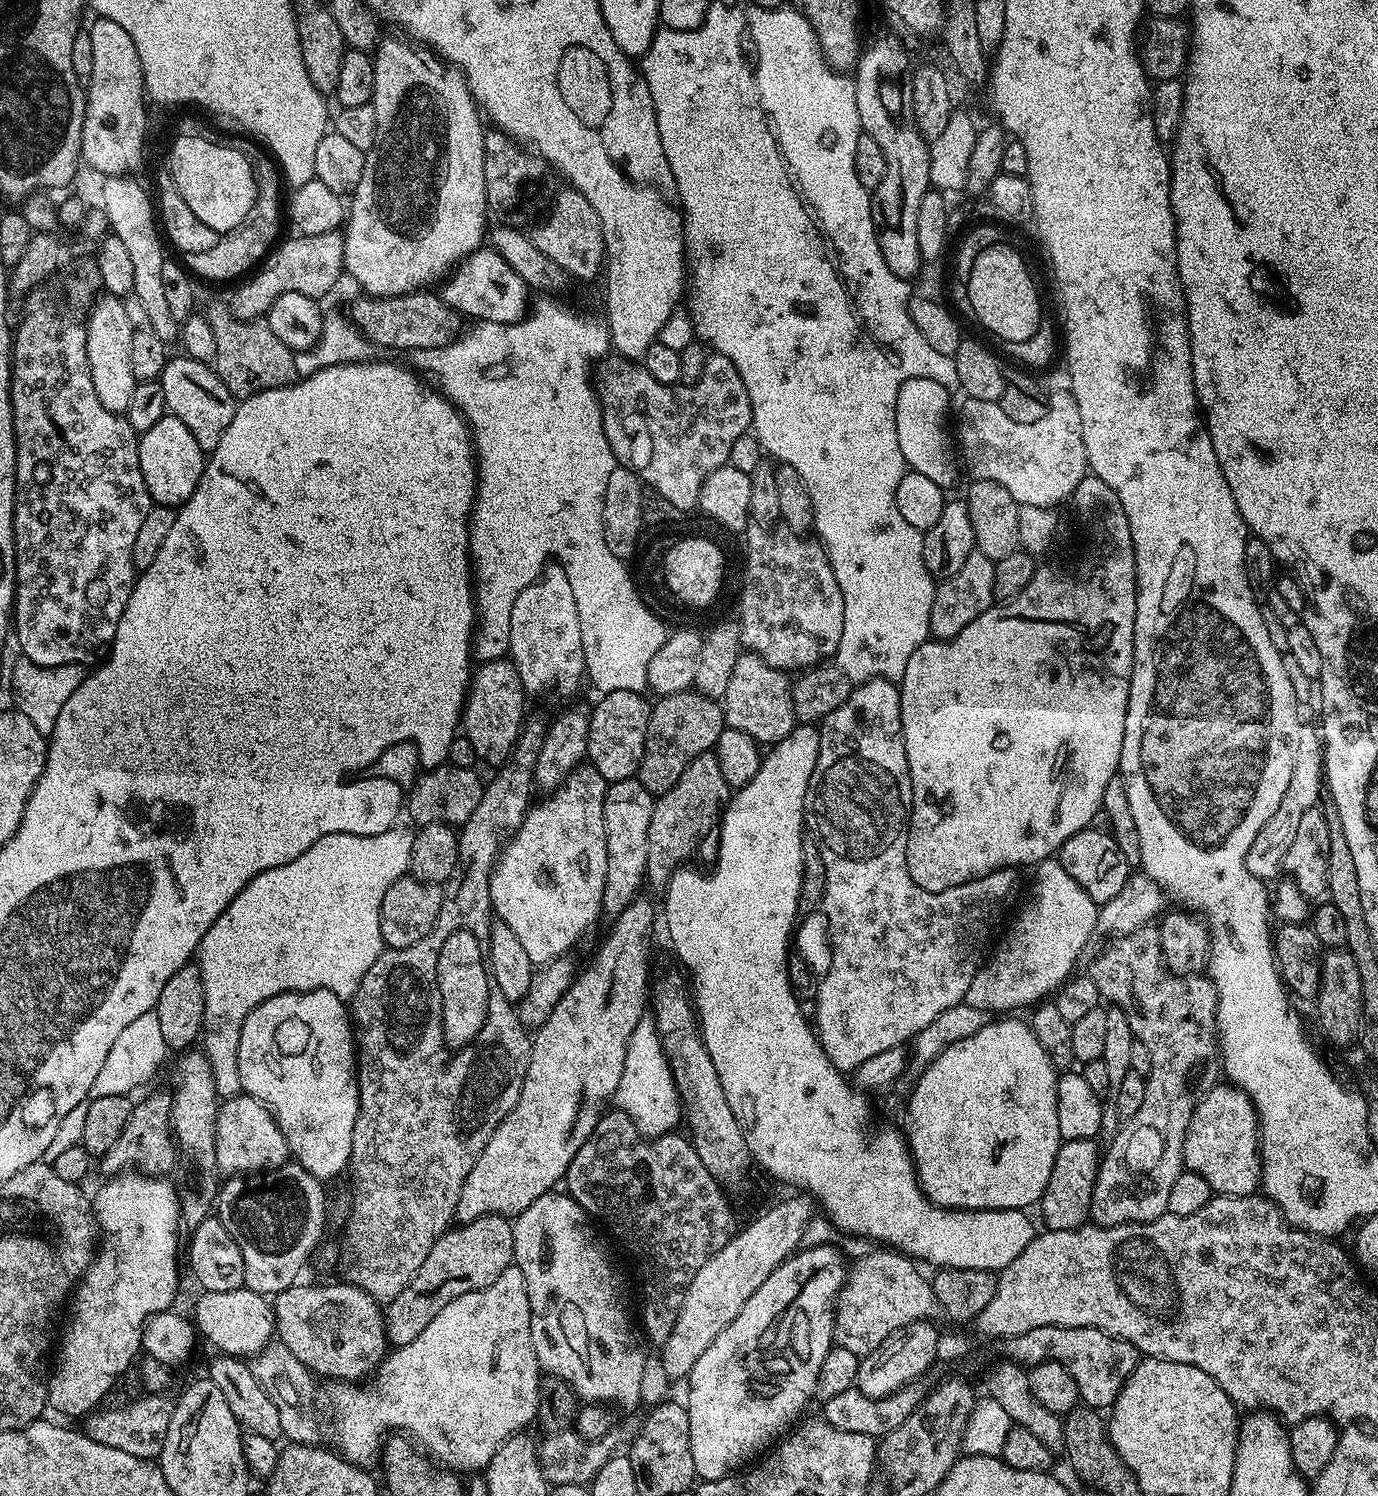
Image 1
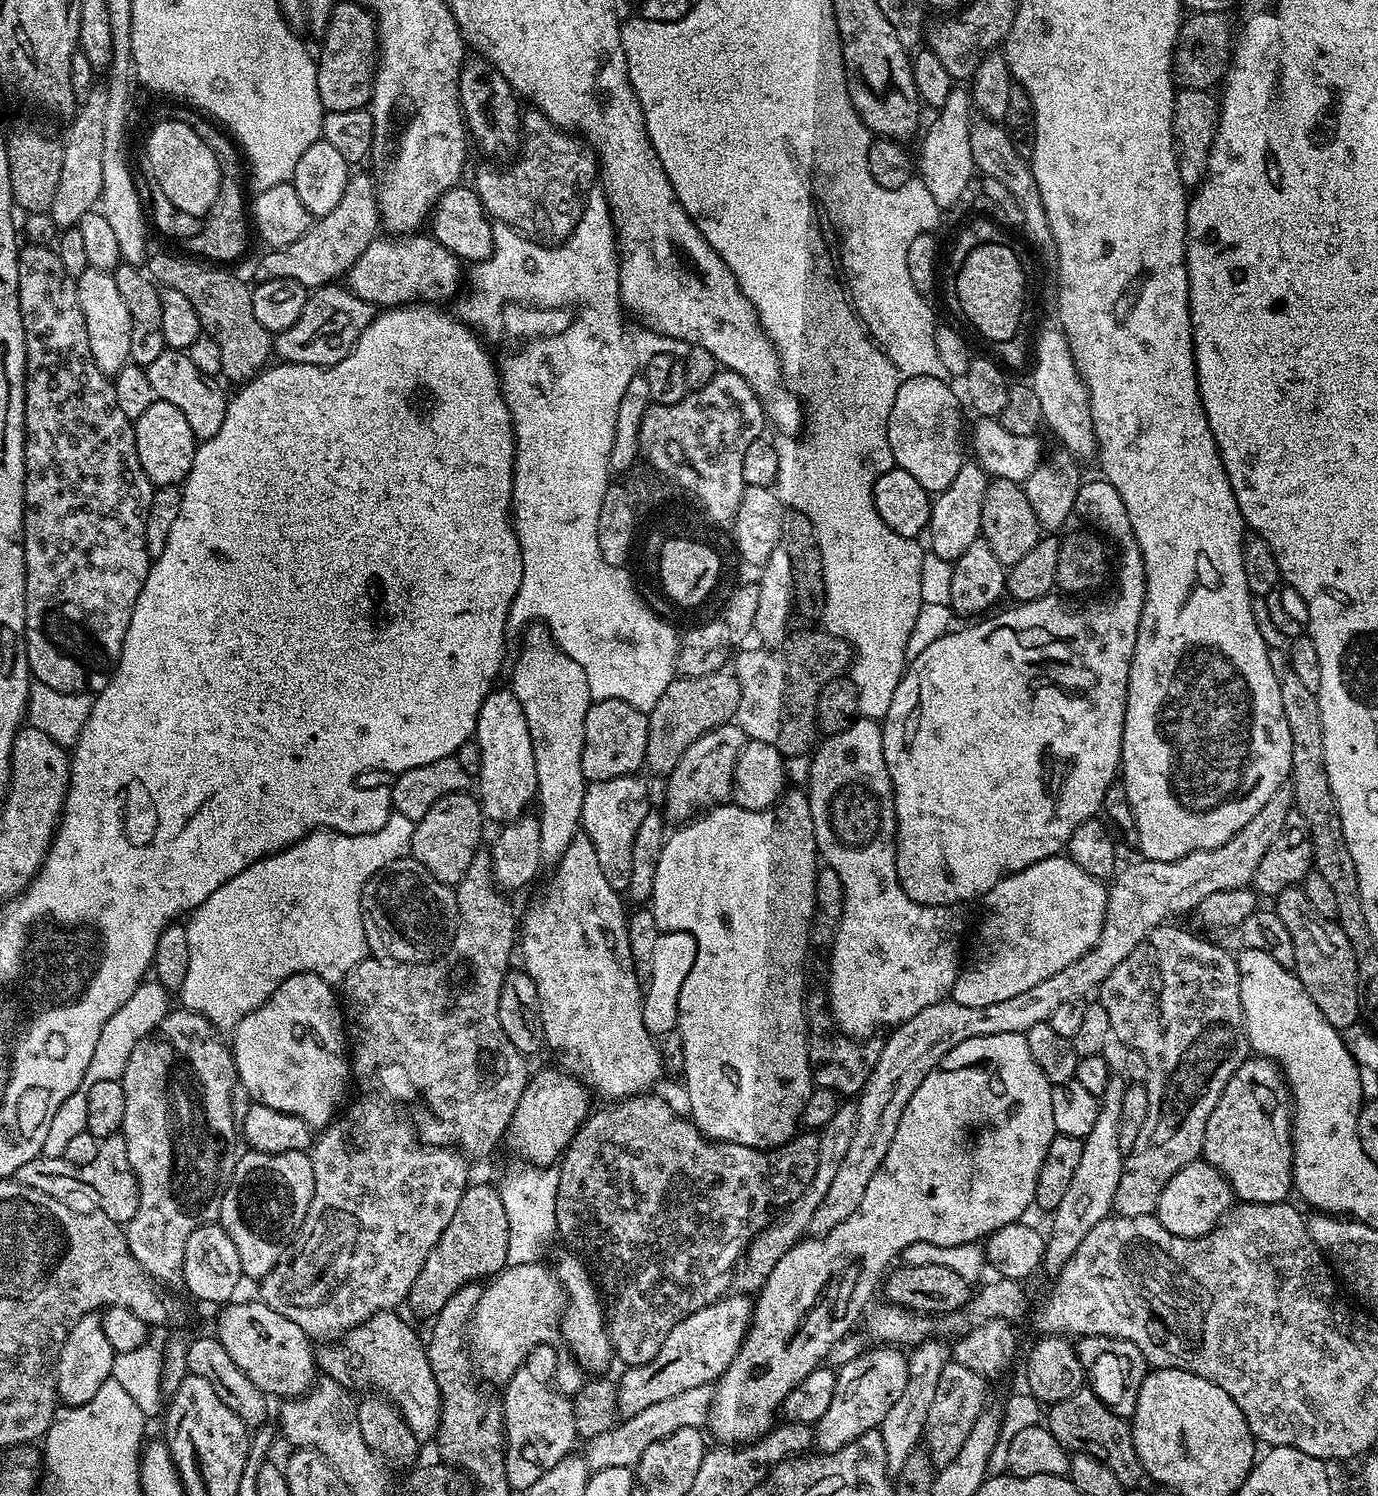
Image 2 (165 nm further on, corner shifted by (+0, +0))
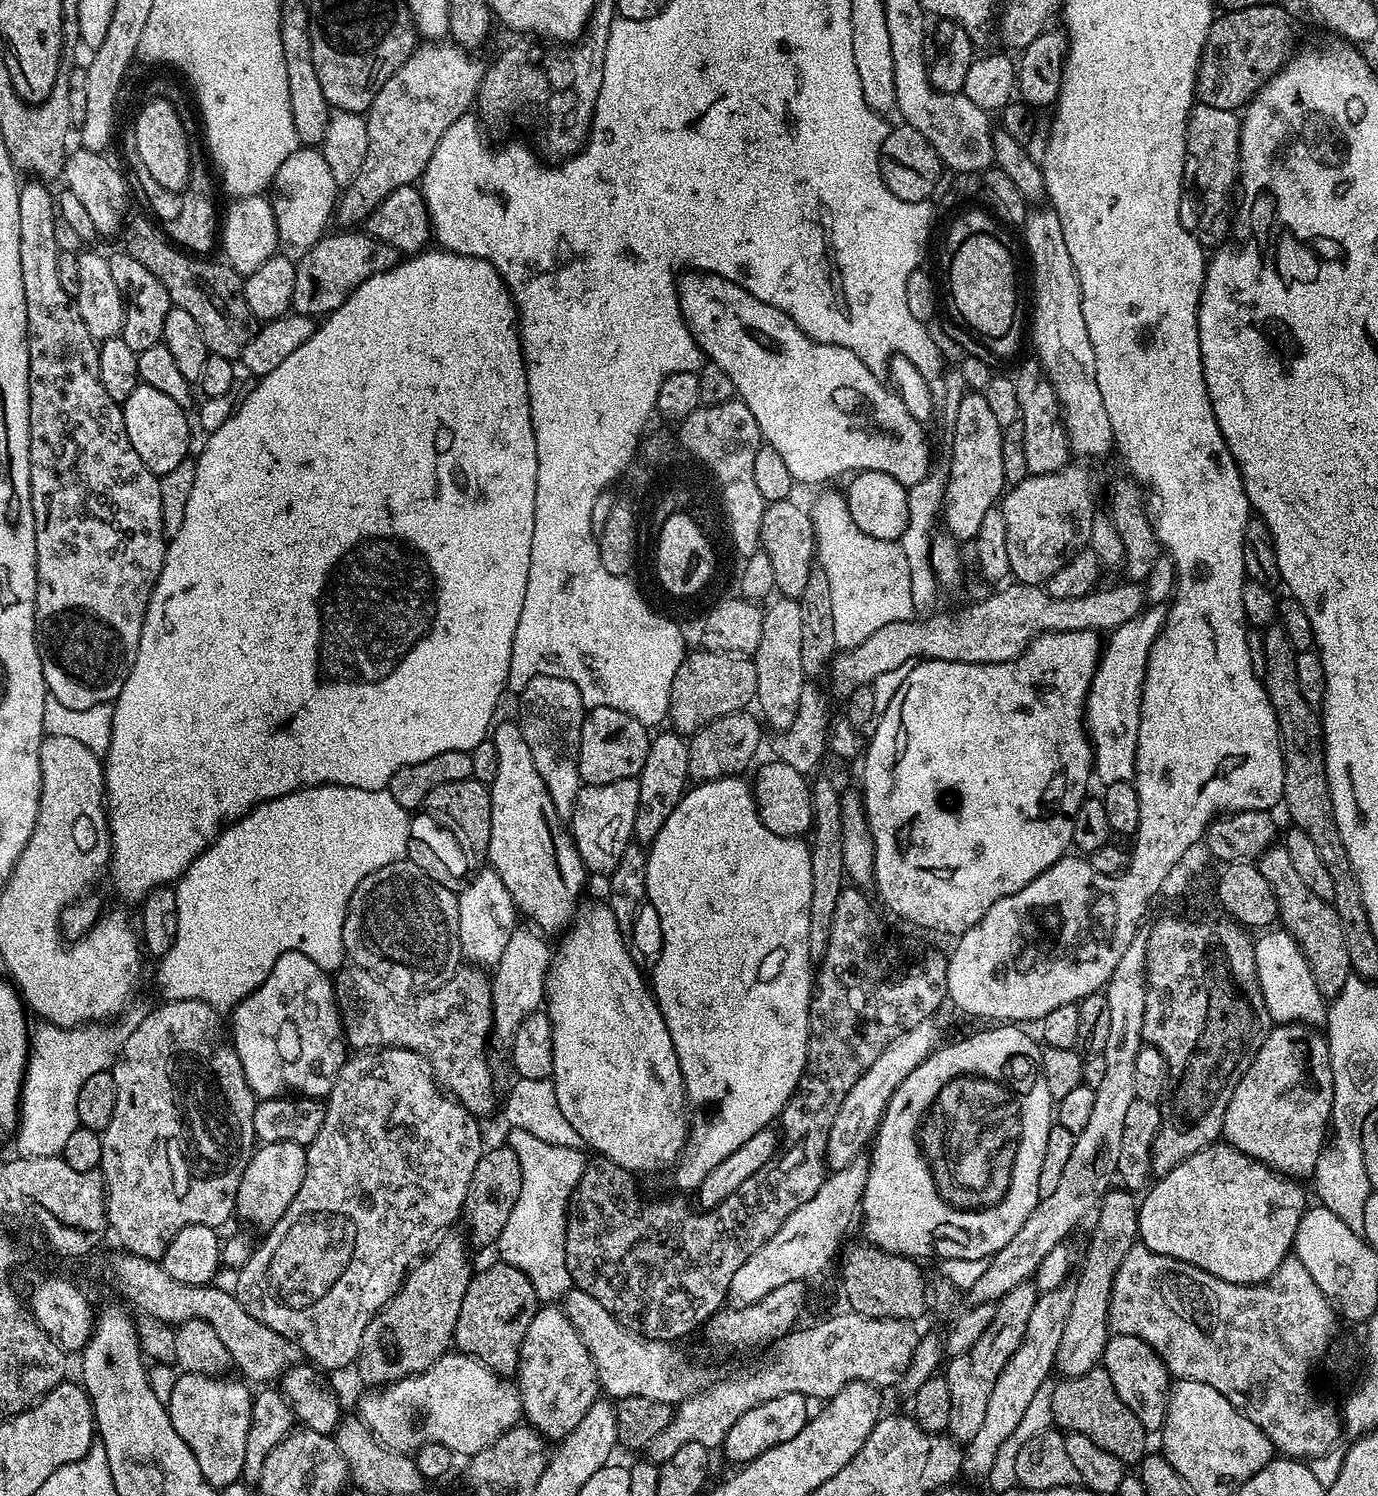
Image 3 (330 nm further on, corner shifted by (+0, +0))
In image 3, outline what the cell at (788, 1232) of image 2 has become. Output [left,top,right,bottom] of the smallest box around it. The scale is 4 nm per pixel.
[826,1019,940,1170]

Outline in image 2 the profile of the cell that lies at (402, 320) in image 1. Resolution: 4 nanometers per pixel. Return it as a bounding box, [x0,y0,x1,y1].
[275,282,373,368]

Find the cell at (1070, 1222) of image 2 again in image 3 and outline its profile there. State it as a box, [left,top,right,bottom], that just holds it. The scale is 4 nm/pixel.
[962,1282,1074,1478]

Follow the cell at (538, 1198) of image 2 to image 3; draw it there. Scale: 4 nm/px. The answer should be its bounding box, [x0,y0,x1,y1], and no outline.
[496,1127,588,1304]

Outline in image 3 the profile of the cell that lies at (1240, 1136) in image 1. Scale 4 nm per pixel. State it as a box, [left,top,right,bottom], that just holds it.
[1223,1024,1334,1182]

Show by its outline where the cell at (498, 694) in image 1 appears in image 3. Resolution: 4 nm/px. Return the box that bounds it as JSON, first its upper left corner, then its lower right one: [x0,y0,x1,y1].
[486,719,586,934]

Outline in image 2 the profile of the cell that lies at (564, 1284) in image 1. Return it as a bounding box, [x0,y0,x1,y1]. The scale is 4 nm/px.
[554,1250,614,1374]

